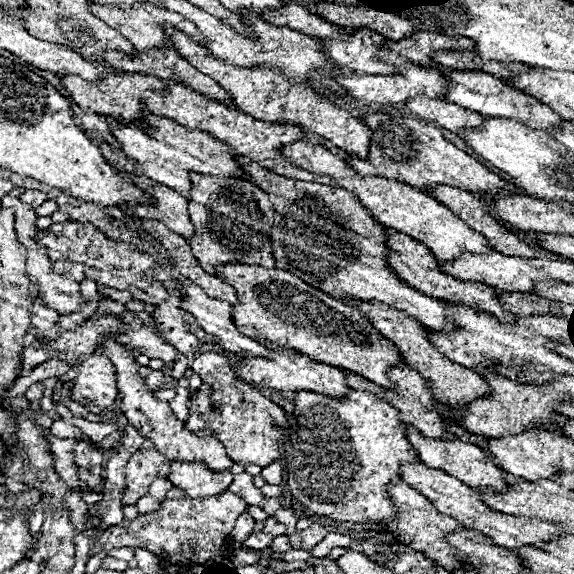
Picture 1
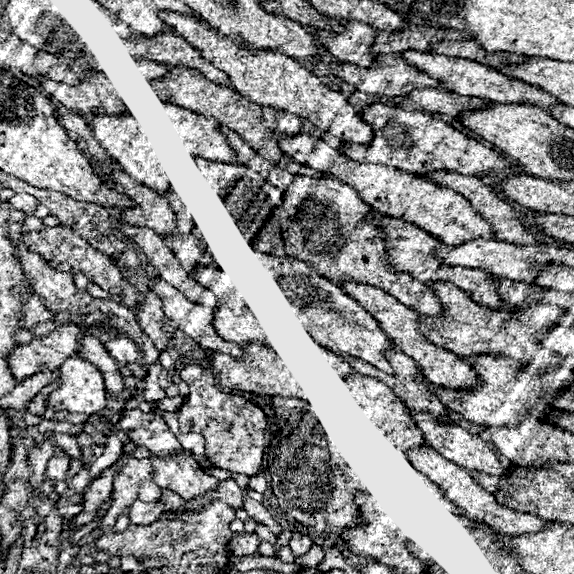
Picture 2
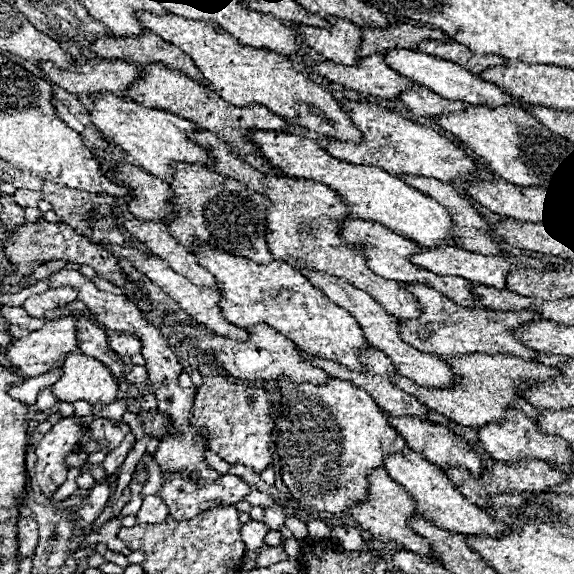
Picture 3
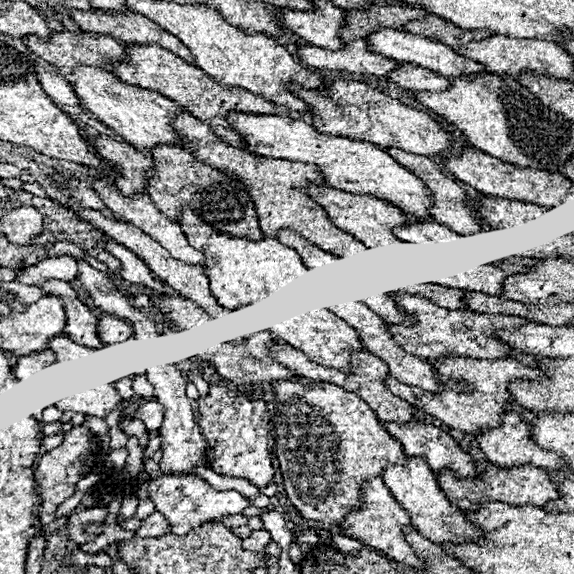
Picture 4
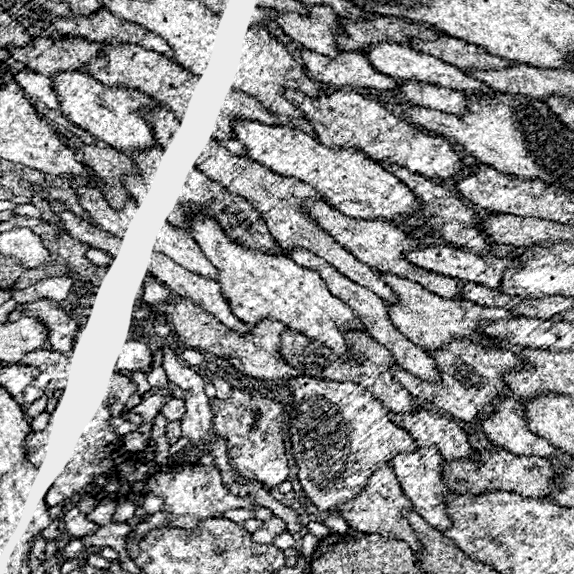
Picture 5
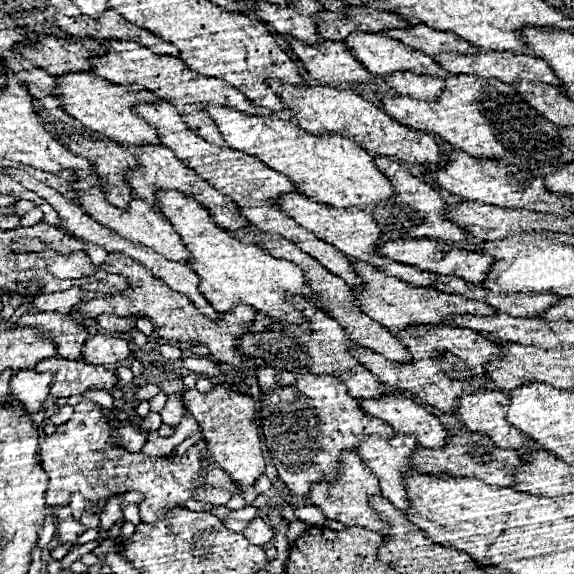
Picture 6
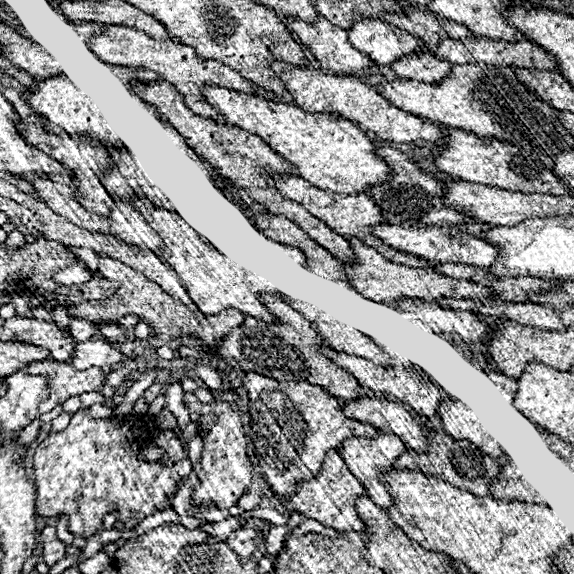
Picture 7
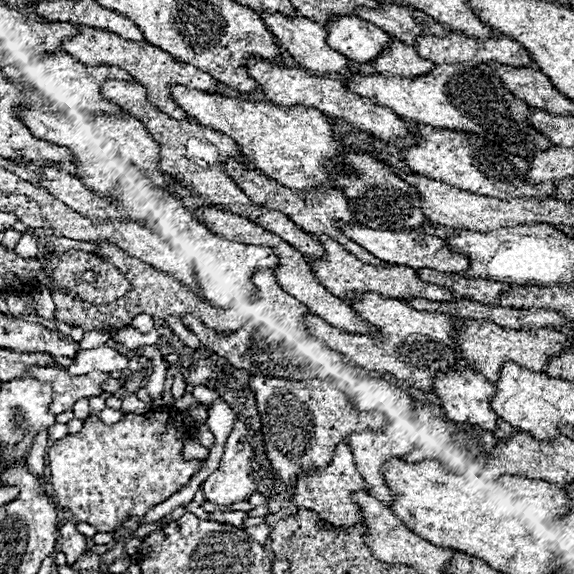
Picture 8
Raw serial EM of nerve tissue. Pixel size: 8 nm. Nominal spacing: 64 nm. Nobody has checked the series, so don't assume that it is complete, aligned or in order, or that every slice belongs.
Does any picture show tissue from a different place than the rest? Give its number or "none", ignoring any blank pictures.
none

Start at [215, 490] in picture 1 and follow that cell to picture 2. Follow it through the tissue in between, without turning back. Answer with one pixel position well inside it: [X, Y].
[182, 474]

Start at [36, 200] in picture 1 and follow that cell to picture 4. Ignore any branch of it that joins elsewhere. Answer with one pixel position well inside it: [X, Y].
[0, 171]

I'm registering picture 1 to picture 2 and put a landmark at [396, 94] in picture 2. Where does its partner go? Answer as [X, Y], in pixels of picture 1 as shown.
[390, 98]

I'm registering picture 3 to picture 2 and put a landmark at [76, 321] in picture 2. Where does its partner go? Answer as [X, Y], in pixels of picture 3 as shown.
[83, 316]

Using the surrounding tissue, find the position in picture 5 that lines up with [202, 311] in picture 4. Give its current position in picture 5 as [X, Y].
[226, 331]

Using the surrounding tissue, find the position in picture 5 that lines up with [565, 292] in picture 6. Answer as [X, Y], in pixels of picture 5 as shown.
[573, 295]

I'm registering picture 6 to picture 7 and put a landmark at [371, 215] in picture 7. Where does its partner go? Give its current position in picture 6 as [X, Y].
[361, 226]

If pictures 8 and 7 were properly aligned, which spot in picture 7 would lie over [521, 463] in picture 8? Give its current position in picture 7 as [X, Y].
[516, 482]

